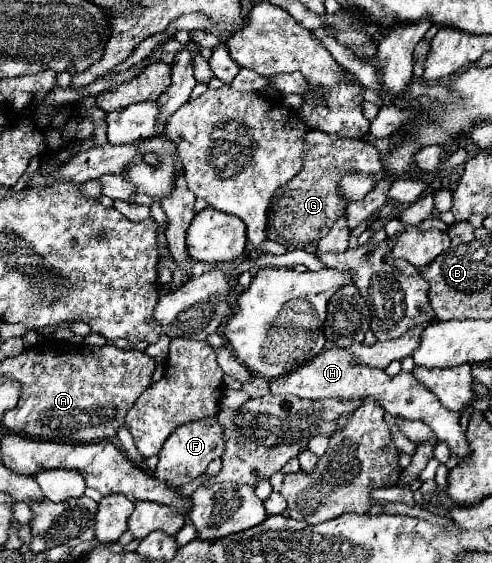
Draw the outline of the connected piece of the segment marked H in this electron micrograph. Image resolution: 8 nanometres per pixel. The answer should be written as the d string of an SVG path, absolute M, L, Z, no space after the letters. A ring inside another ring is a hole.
M344 348L324 350L320 356L316 356L308 364L304 364L300 370L272 380L270 390L272 390L272 394L294 394L294 396L308 398L308 400L334 398L334 396L338 396L338 398L372 396L378 400L378 404L388 414L404 416L408 420L422 420L424 424L428 424L434 430L434 434L438 436L438 440L448 444L450 454L456 456L458 462L462 462L470 456L470 444L460 426L460 412L450 412L448 408L444 408L440 404L440 400L436 400L436 396L432 392L428 392L428 388L424 388L424 384L420 384L412 374L400 372L396 376L388 376L384 370L376 370L366 364L356 364L354 356Z

